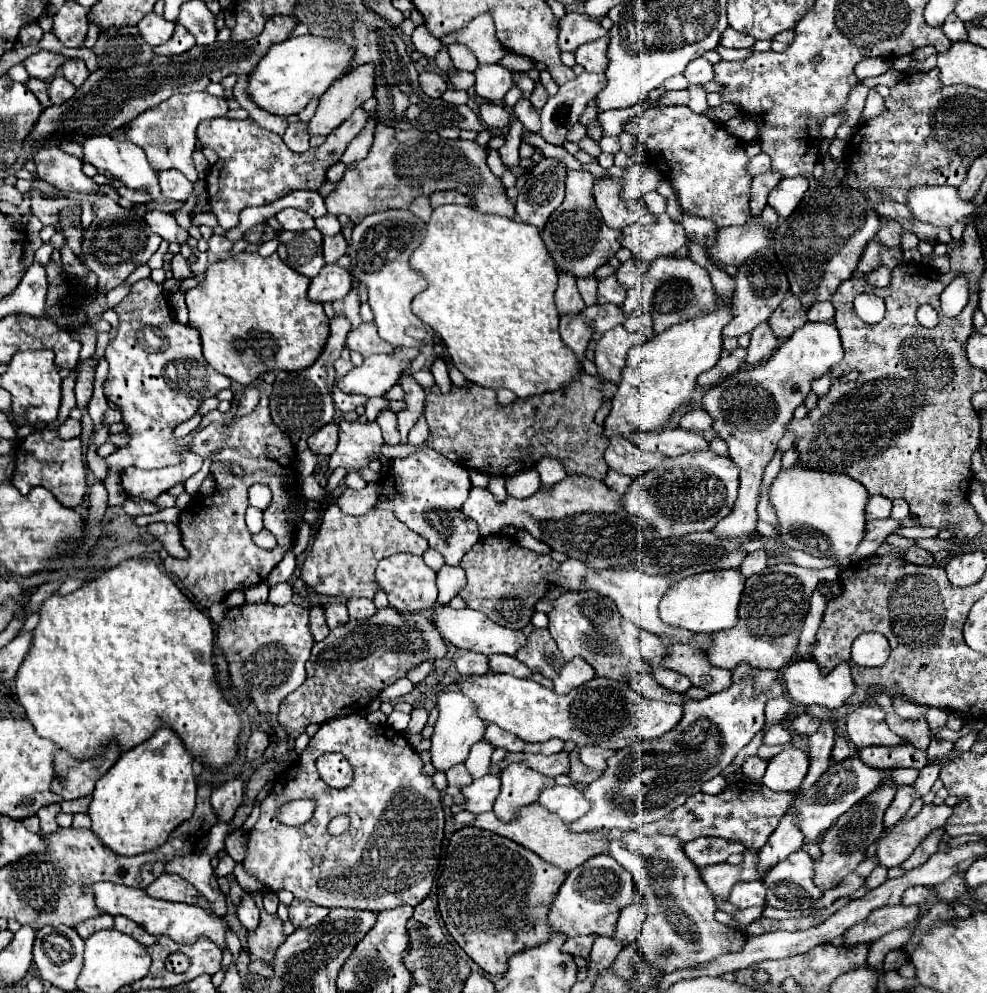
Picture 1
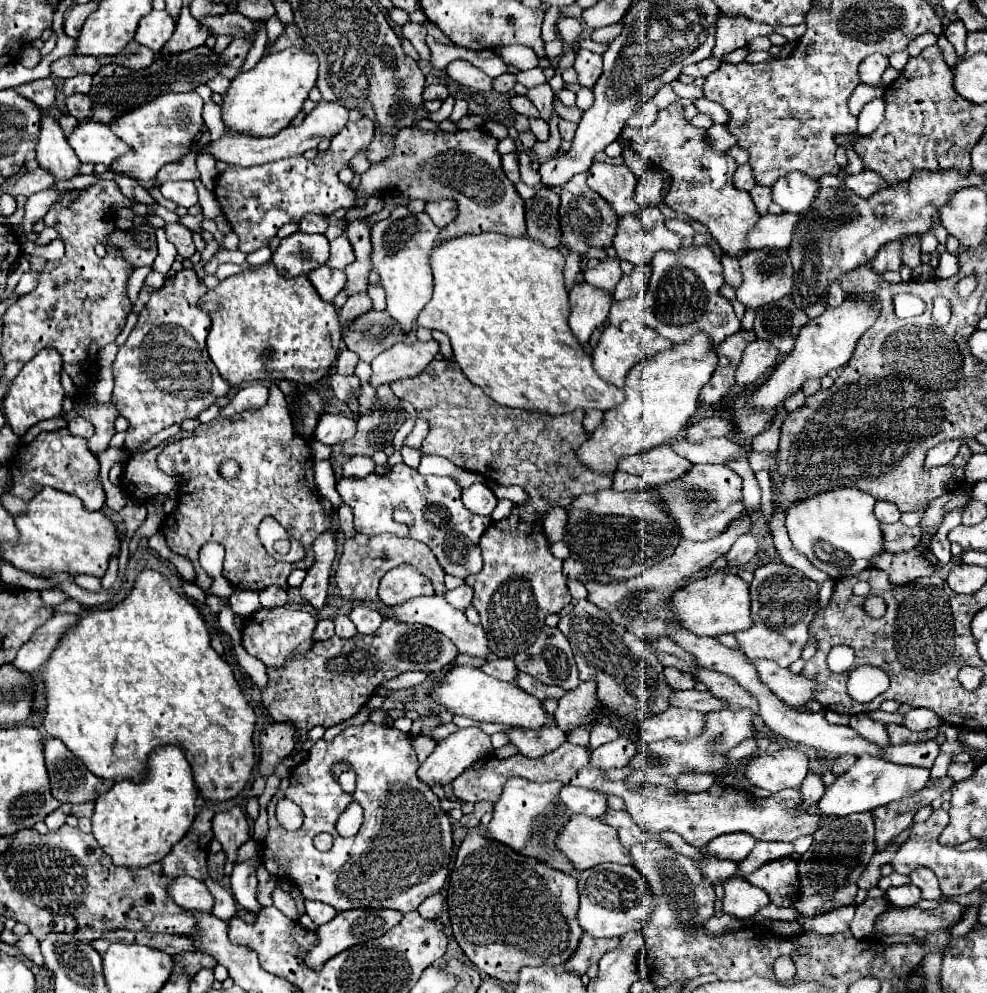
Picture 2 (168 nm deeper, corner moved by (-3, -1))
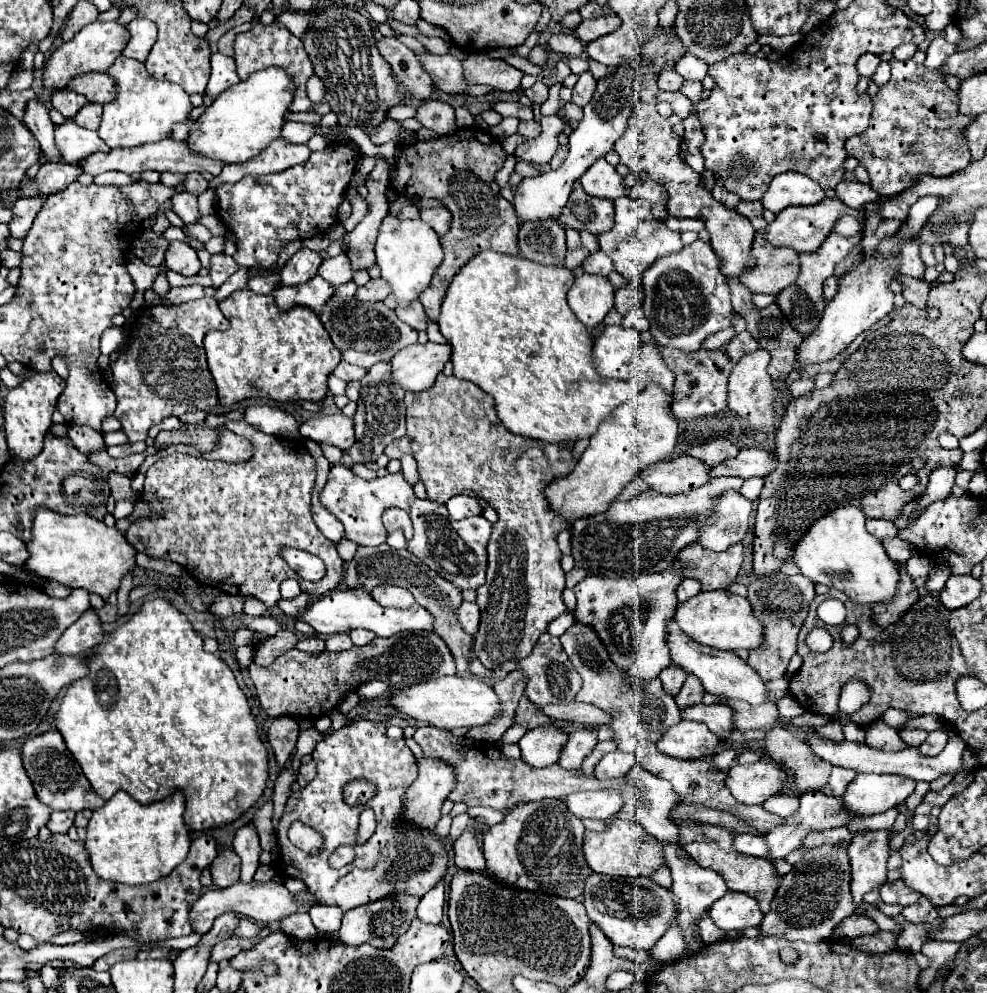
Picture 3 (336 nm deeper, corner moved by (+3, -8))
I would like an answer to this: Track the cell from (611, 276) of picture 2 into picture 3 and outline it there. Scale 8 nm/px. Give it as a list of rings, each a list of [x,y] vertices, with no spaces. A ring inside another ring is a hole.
[[[596,252],[596,254],[590,254],[590,256],[584,260],[582,268],[584,268],[586,274],[608,276],[608,274],[614,270],[614,264],[612,264],[612,260],[610,260],[604,252]]]

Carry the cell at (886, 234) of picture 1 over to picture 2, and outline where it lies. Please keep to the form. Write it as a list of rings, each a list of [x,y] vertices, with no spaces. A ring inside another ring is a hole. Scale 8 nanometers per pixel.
[[[916,237],[916,247],[902,247],[902,263],[910,269],[916,269],[922,261],[920,261],[920,255],[922,255],[922,249],[920,249],[920,237]]]

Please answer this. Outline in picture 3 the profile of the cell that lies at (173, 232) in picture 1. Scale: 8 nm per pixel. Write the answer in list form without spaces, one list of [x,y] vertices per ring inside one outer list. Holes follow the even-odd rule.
[[[172,240],[166,250],[166,268],[174,270],[182,276],[194,276],[200,270],[200,260],[196,256],[196,250],[190,248],[186,242]]]

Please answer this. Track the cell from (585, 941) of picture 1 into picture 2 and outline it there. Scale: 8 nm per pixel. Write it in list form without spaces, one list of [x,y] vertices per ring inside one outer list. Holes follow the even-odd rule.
[[[584,933],[578,951],[574,953],[574,957],[564,967],[576,975],[584,975],[592,963],[598,963],[604,953],[608,953],[616,947],[618,947],[616,937],[614,939],[598,939],[598,937]]]

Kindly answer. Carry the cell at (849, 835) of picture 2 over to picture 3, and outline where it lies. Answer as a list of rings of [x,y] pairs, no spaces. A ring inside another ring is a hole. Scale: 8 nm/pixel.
[[[822,844],[818,848],[810,848],[802,862],[794,866],[790,874],[786,874],[780,882],[780,888],[772,900],[772,910],[762,918],[760,926],[764,936],[778,936],[786,940],[802,940],[802,942],[820,942],[828,940],[834,932],[834,928],[848,918],[850,914],[856,914],[856,904],[850,896],[850,858],[848,858],[848,846],[846,844]]]

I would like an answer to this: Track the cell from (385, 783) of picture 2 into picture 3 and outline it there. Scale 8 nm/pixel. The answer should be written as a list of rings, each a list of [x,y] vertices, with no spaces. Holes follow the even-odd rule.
[[[358,720],[354,724],[342,726],[332,736],[318,742],[312,752],[312,760],[316,762],[314,780],[310,780],[300,790],[296,808],[292,812],[284,810],[276,828],[280,856],[272,864],[272,868],[278,876],[302,880],[318,904],[338,906],[344,912],[348,912],[350,908],[358,908],[360,904],[372,904],[374,900],[396,894],[422,898],[438,884],[438,880],[444,878],[448,868],[446,842],[432,830],[422,830],[402,818],[404,792],[418,776],[416,758],[406,748],[404,740],[386,738],[386,726],[382,722]],[[358,778],[376,786],[374,798],[364,804],[374,810],[378,820],[376,832],[366,844],[356,842],[360,806],[348,806],[342,798],[342,788]],[[294,820],[304,822],[318,834],[322,834],[324,846],[316,854],[308,854],[288,840],[286,830]],[[340,844],[354,846],[356,858],[346,868],[332,870],[328,868],[328,856]]]

